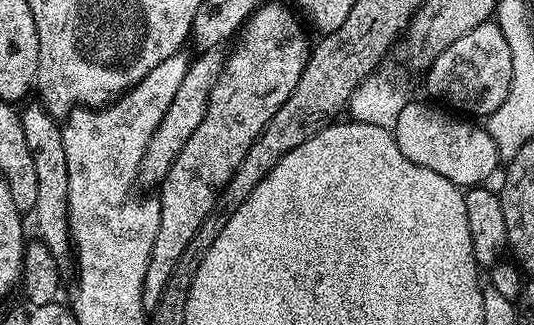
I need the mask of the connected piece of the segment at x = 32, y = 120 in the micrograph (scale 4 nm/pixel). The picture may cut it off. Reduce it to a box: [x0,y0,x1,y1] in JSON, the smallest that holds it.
[21,101,69,250]

